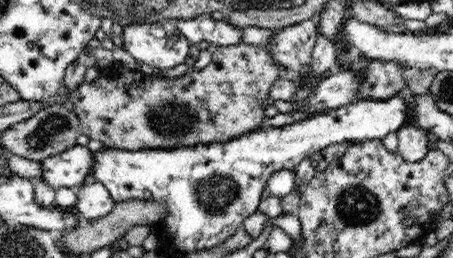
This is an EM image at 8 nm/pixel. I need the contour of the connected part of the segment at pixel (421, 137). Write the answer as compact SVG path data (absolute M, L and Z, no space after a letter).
M403 87L399 91L401 98L407 102L407 123L399 129L397 132L398 137L398 147L396 152L407 162L407 163L417 163L421 161L429 147L429 138L427 138L427 133L424 129L421 129L416 123L414 123L414 117L412 113L414 112L414 107L412 107L412 99L415 94L410 92L408 87Z

